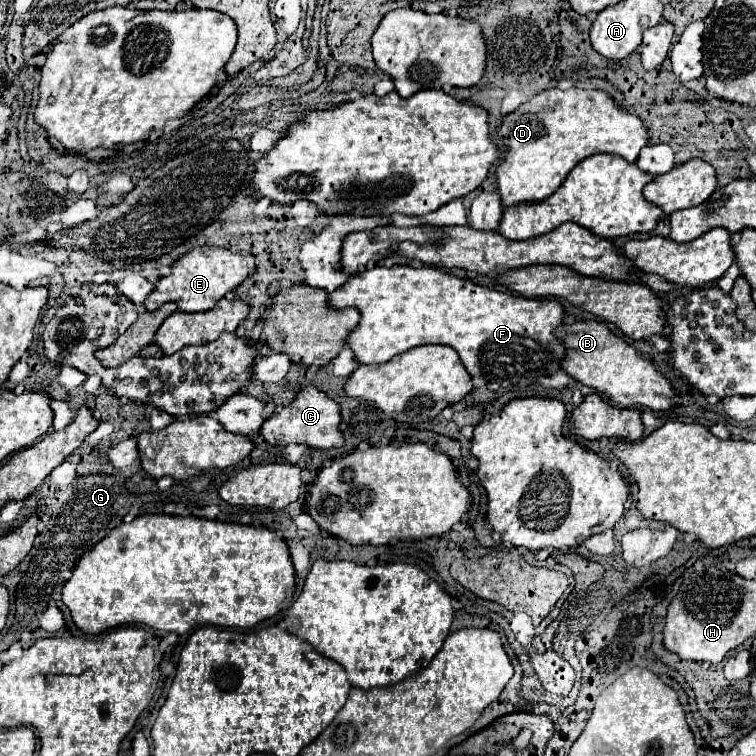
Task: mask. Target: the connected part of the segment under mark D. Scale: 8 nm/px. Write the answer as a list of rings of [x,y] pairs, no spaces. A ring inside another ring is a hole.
[[[545,89],[517,111],[505,115],[499,131],[505,149],[503,163],[497,167],[497,189],[505,207],[547,199],[583,159],[597,153],[613,153],[635,163],[641,149],[649,143],[643,121],[597,89]]]

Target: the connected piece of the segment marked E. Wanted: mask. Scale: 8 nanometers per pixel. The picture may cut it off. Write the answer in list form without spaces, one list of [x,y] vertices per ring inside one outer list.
[[[195,247],[179,261],[173,263],[169,275],[161,277],[155,283],[153,293],[143,301],[147,311],[159,309],[167,301],[175,301],[179,311],[195,313],[195,311],[209,311],[215,303],[227,293],[241,285],[251,273],[255,271],[255,257],[243,253],[231,253],[229,249],[221,247]]]

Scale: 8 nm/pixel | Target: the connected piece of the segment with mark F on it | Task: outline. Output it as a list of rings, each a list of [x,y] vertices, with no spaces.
[[[375,265],[355,277],[329,295],[331,307],[357,307],[361,311],[361,323],[347,337],[347,347],[353,349],[359,363],[387,363],[391,357],[421,345],[449,345],[453,347],[471,377],[483,377],[487,383],[509,381],[515,397],[543,397],[541,377],[549,377],[559,371],[565,359],[565,343],[555,337],[555,329],[565,325],[565,309],[557,299],[531,299],[513,293],[501,293],[471,279],[443,273],[437,267],[411,267]]]

